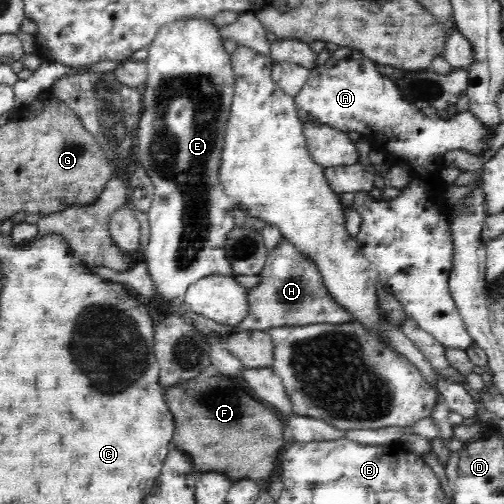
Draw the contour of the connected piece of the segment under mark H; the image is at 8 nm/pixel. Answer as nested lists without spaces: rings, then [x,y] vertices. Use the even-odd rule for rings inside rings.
[[[282,239],[278,247],[267,254],[267,262],[259,274],[260,283],[256,288],[248,291],[248,302],[250,302],[249,313],[243,318],[239,325],[239,331],[266,331],[267,329],[278,329],[279,327],[306,327],[314,324],[345,324],[353,322],[353,316],[346,309],[341,308],[327,292],[325,284],[317,264],[308,257],[302,255],[294,244]]]

